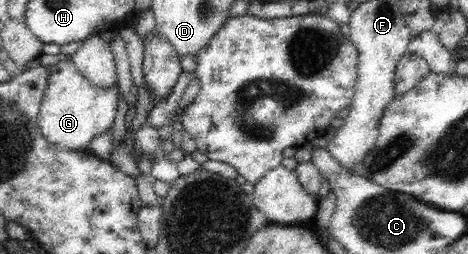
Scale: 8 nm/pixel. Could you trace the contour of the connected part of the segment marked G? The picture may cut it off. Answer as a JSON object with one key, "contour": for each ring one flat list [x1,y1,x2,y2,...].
{"contour":[[60,60,48,67,50,76,46,92,40,104,38,125,42,136,50,144,56,144,80,152,89,148,91,140,113,126,117,113,118,88,96,88,84,78,75,67,74,61]]}

